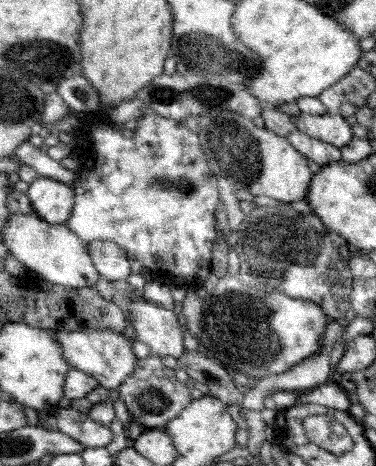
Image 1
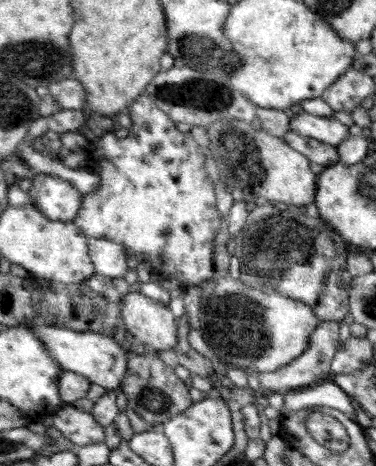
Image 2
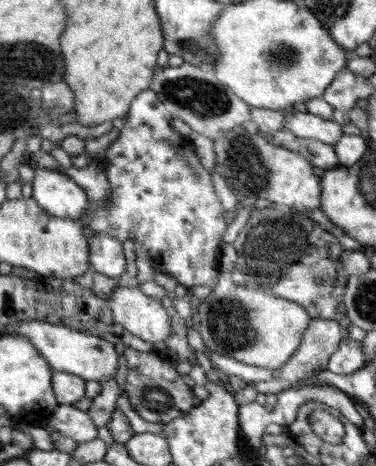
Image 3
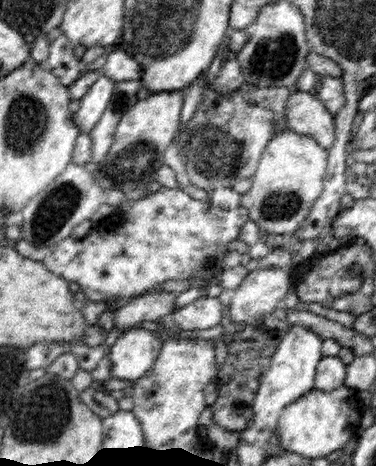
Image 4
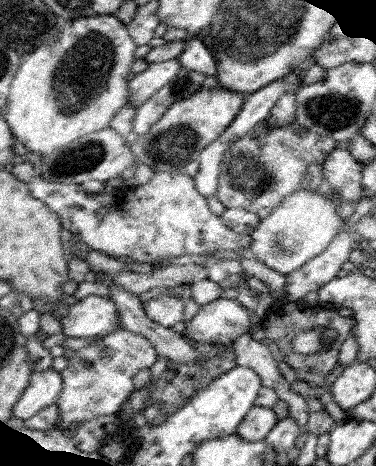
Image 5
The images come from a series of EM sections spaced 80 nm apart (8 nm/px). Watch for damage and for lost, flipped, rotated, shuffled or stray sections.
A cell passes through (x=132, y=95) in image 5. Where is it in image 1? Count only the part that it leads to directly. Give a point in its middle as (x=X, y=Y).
(x=334, y=129)

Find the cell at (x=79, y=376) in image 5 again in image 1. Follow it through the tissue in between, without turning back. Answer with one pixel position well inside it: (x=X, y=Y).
(x=52, y=251)

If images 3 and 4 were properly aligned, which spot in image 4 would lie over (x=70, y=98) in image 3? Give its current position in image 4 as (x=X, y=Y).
(x=41, y=336)

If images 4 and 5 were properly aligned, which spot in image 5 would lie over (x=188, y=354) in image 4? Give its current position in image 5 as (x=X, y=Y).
(x=139, y=343)

